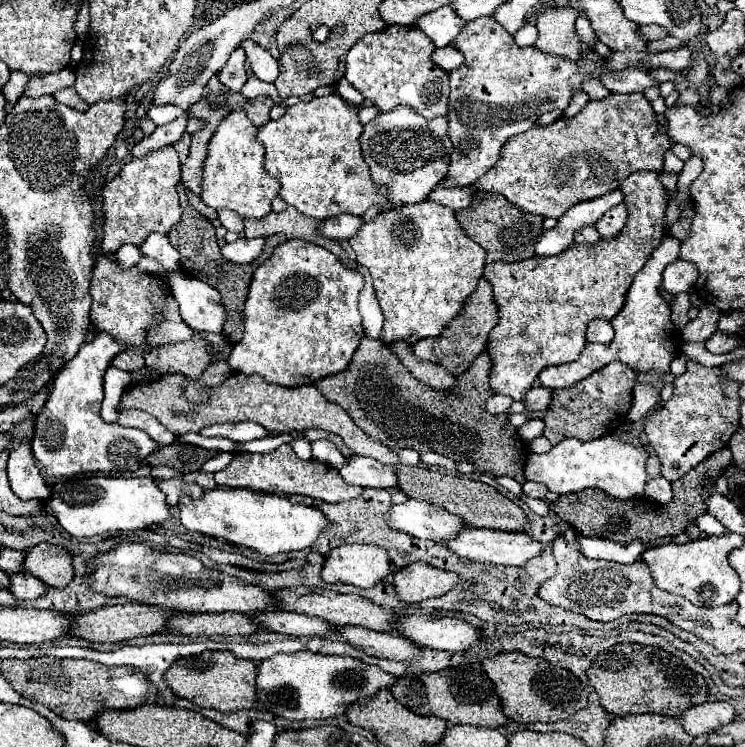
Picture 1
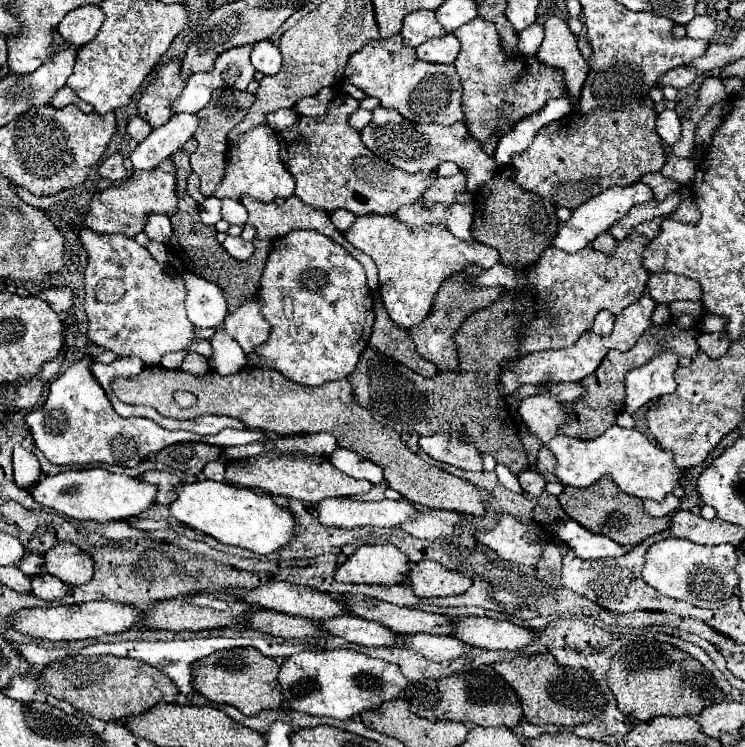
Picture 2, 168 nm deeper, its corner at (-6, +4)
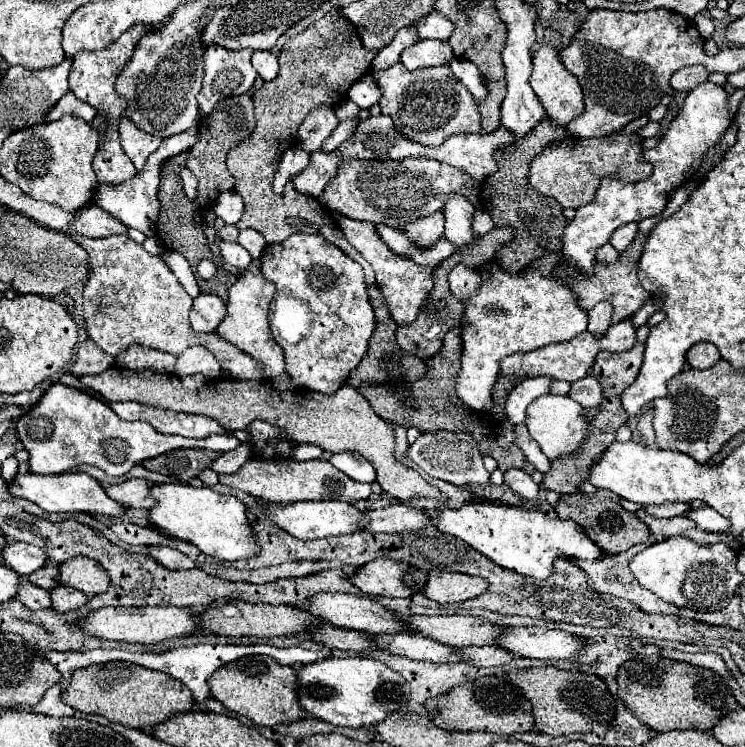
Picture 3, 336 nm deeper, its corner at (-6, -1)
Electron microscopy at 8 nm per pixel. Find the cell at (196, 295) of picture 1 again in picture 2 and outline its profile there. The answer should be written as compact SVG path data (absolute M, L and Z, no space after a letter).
M185 274L183 280L187 288L185 308L193 326L197 328L221 326L227 316L227 304L221 288L195 274Z

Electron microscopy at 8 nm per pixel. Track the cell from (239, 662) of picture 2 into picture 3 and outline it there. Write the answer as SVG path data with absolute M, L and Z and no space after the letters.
M243 657L209 677L211 695L217 697L227 709L251 719L257 725L281 725L305 719L305 709L297 701L297 669L279 665L273 657Z

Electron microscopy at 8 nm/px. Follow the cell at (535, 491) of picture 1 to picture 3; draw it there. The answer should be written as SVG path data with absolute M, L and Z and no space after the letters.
M507 469L505 471L505 483L517 491L519 495L527 497L527 499L535 499L537 497L537 491L539 491L539 485L533 483L531 475L527 475L525 471L521 469Z

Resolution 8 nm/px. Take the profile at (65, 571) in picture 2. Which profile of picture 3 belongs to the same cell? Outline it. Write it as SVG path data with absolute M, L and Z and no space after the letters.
M73 557L61 567L61 585L83 591L87 595L105 593L109 589L109 573L101 567L99 561L87 557Z

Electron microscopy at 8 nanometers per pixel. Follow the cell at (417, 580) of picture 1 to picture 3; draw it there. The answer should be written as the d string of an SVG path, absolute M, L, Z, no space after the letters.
M429 571L425 595L441 605L467 601L481 595L489 583L481 577L465 575L465 573L445 573L445 571Z

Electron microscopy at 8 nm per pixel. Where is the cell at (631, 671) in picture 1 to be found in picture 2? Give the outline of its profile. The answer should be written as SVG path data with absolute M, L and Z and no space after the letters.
M637 642L621 648L611 658L607 684L617 698L619 710L641 722L655 716L697 716L703 708L725 700L725 694L701 662L663 642Z

